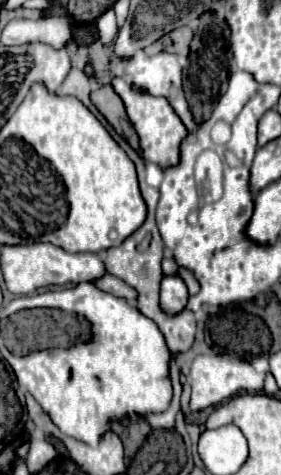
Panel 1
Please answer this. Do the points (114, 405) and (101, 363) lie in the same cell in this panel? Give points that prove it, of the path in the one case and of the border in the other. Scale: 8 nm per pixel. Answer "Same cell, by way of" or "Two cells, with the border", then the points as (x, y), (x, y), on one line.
Same cell, by way of (112, 384)

